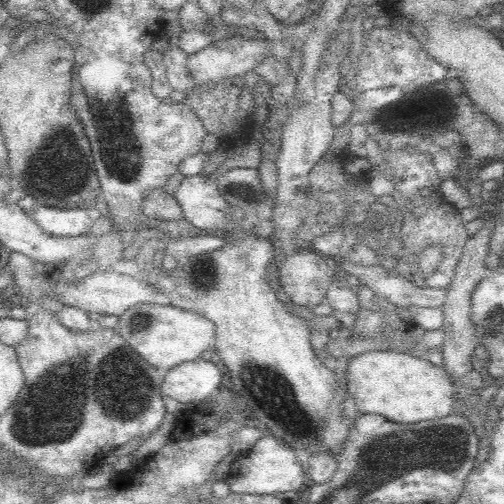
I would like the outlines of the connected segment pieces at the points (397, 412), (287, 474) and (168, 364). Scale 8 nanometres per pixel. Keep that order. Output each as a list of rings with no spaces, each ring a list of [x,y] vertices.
[[[374,350],[350,360],[346,390],[354,398],[360,414],[378,414],[398,424],[418,424],[448,418],[456,410],[456,388],[442,366],[434,366],[410,352]]]
[[[262,436],[248,452],[238,454],[226,476],[226,482],[234,494],[266,494],[294,498],[298,490],[304,490],[306,468],[296,460],[296,450],[278,442],[272,436]]]
[[[132,306],[120,316],[118,332],[152,368],[174,368],[182,362],[202,358],[202,354],[216,344],[216,324],[212,320],[174,306]]]

